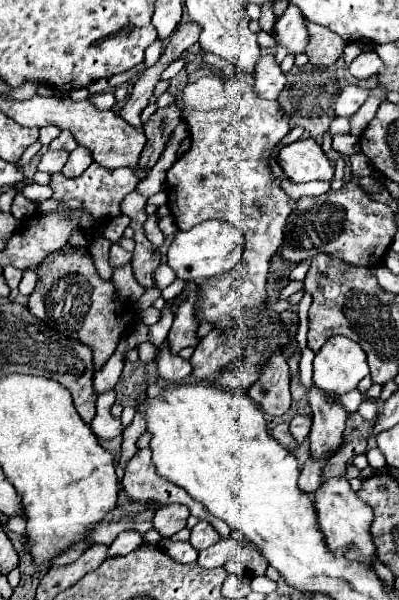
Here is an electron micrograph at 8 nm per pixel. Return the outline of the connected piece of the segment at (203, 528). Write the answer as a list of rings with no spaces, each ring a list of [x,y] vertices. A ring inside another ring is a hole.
[[[199,521],[199,523],[191,529],[191,539],[189,539],[189,543],[191,543],[197,551],[201,551],[201,549],[211,547],[211,545],[217,543],[219,539],[221,539],[221,535],[219,535],[207,521]]]

